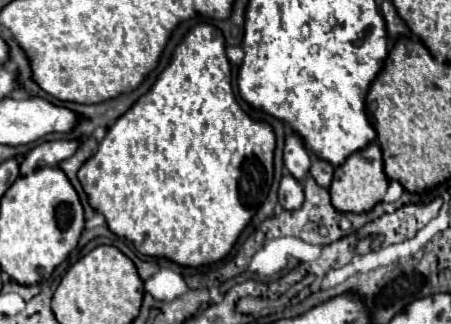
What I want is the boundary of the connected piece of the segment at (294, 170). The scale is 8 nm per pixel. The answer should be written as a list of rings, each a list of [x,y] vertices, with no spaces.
[[[298,135],[286,137],[286,147],[284,147],[284,167],[290,171],[290,175],[298,181],[302,181],[308,175],[310,169],[310,153],[304,147],[302,139]]]

